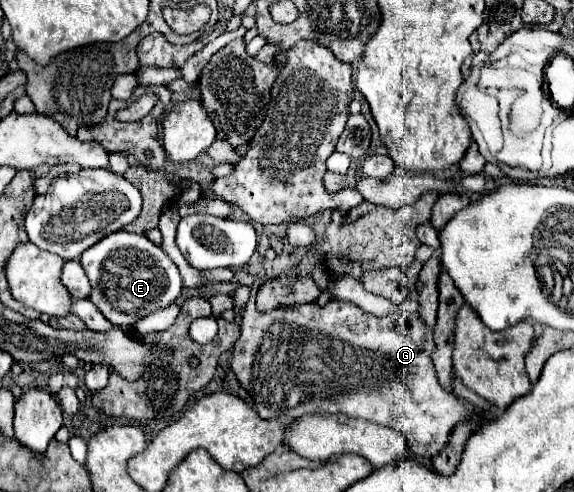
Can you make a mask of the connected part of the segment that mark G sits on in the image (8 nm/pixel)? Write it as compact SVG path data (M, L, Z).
M252 298L242 318L240 338L232 350L232 370L246 390L252 388L254 374L254 400L262 400L262 416L268 420L276 418L286 424L302 418L304 414L346 414L350 418L362 418L402 432L412 454L432 458L448 444L450 432L458 424L466 420L476 420L480 428L482 424L488 424L492 420L490 412L476 408L462 398L456 398L440 386L432 364L432 352L434 336L422 324L418 313L400 312L398 318L398 312L392 312L378 318L362 312L354 304L330 300L326 306L310 302L294 308L282 306L262 314L256 312Z

